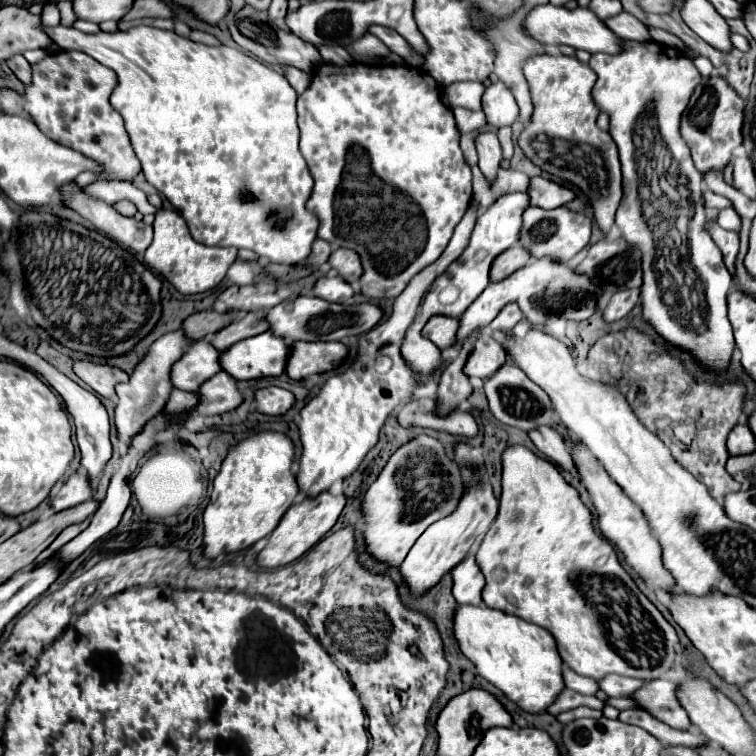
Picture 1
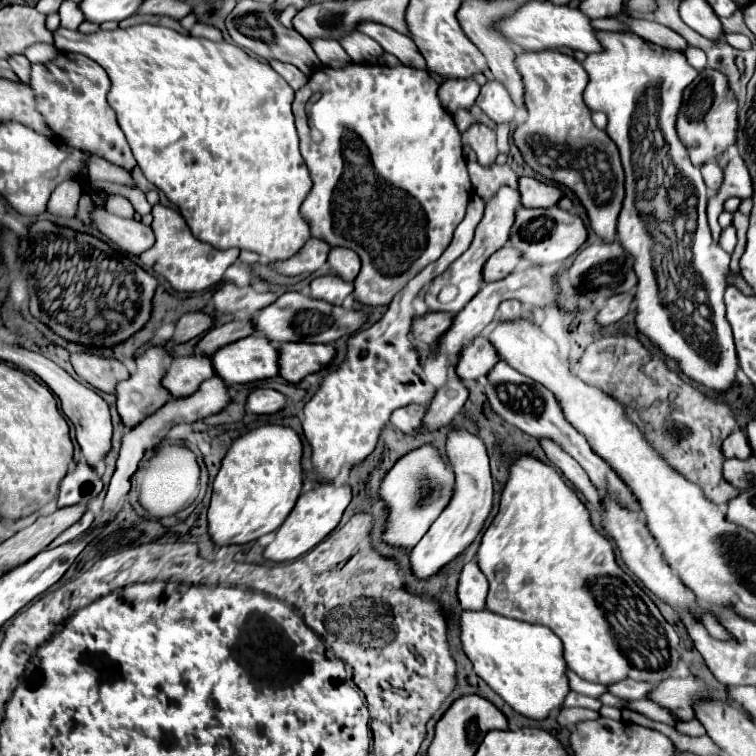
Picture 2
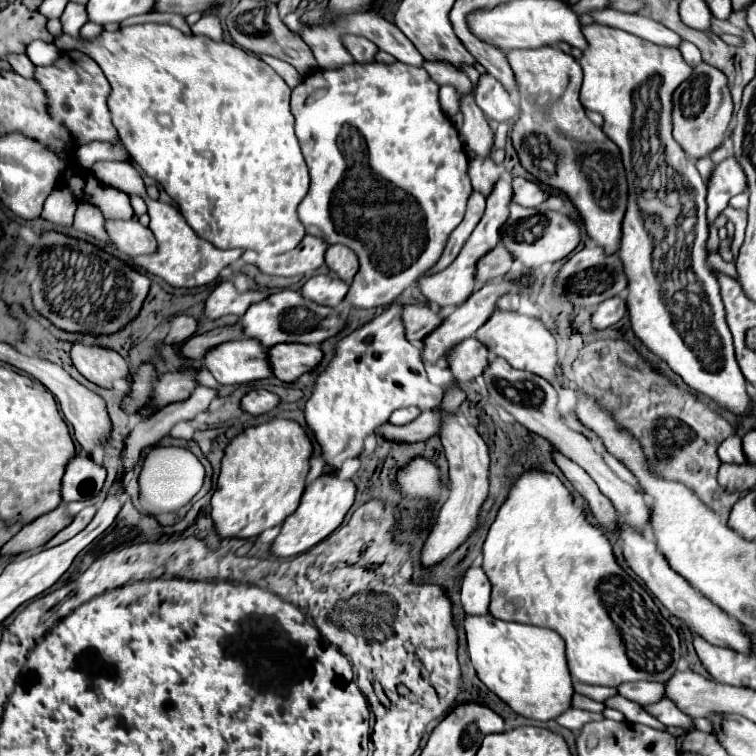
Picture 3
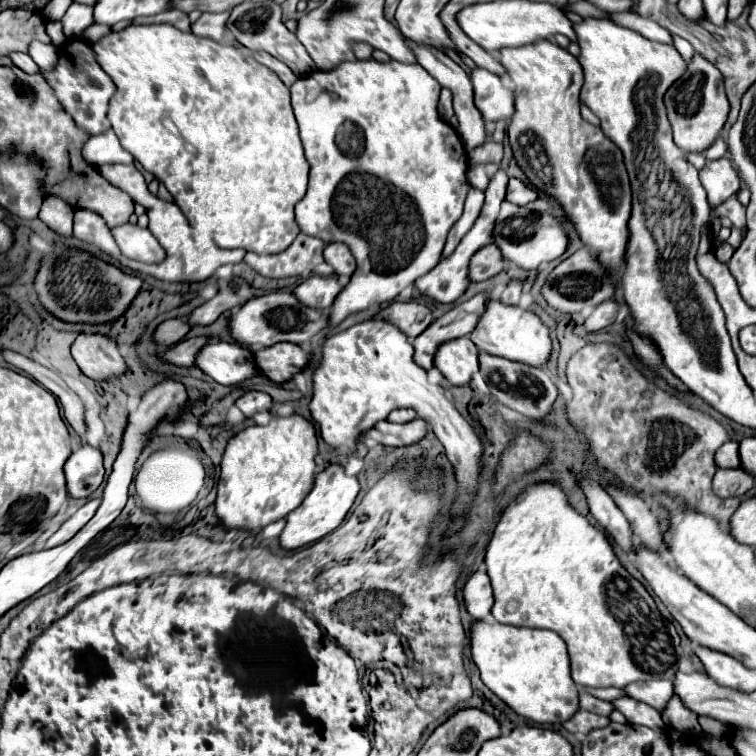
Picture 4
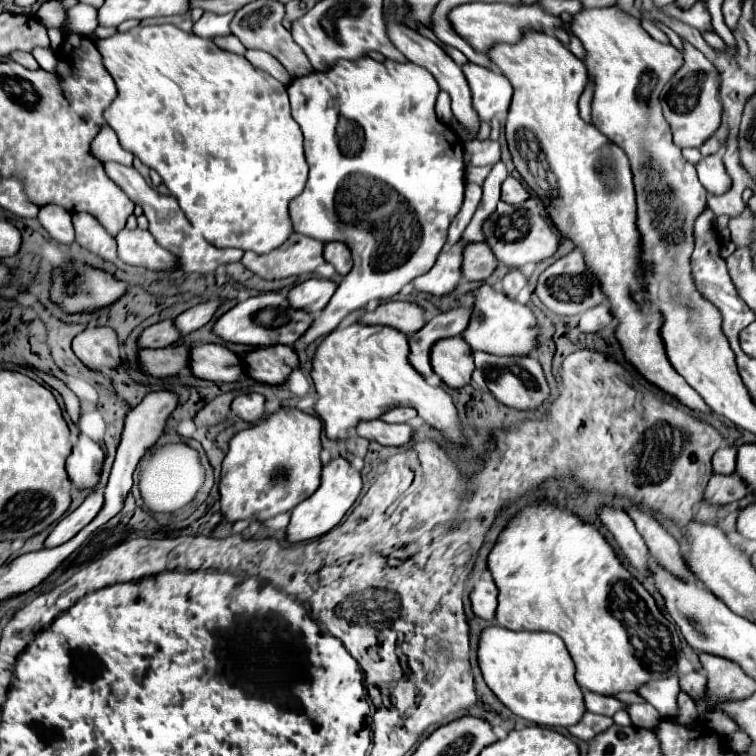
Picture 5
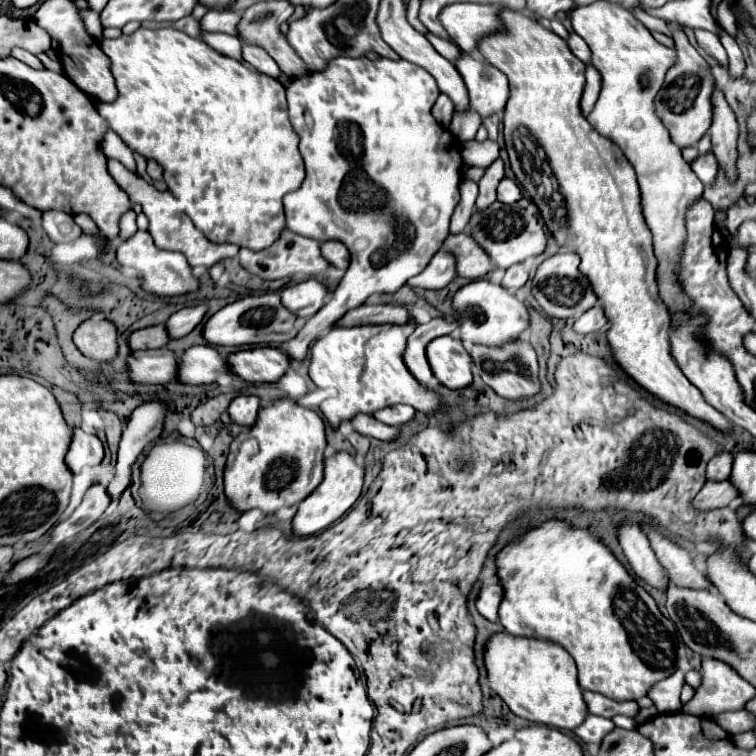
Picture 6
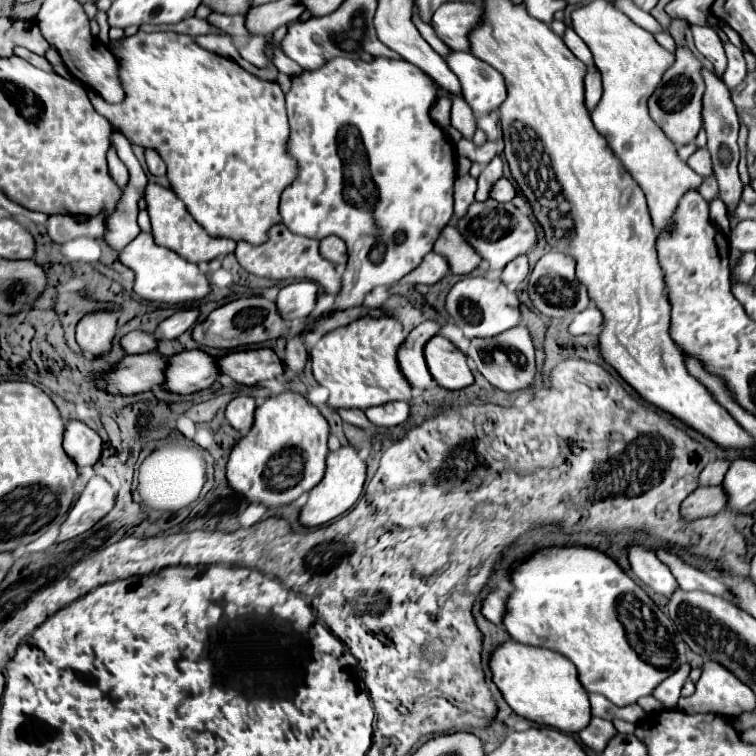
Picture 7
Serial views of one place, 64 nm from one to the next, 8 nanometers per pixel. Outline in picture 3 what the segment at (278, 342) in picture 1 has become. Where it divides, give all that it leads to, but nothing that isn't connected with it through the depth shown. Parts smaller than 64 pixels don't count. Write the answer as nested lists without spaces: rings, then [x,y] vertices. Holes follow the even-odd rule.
[[[252,338],[212,348],[204,358],[204,366],[220,384],[246,384],[272,376],[268,348]]]

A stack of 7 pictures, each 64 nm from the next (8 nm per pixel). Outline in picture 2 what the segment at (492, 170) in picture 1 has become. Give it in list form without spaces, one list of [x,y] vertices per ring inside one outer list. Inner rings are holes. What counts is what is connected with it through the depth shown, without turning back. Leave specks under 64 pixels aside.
[[[474,124],[472,128],[468,128],[462,134],[462,142],[476,152],[480,166],[492,166],[496,162],[496,156],[500,154],[496,146],[496,132],[484,124]]]

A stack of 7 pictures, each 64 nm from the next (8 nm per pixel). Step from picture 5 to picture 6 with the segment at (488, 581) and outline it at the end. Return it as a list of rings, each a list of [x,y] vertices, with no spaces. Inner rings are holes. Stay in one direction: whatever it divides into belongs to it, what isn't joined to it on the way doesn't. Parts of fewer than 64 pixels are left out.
[[[498,582],[482,584],[476,596],[476,610],[490,622],[498,622],[498,602],[502,600],[502,586]]]

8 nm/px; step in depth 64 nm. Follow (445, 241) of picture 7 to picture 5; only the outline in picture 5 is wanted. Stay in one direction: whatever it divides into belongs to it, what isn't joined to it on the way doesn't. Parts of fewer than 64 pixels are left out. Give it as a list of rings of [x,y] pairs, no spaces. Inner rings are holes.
[[[470,244],[464,250],[462,274],[470,282],[484,282],[498,268],[498,260],[488,244]]]

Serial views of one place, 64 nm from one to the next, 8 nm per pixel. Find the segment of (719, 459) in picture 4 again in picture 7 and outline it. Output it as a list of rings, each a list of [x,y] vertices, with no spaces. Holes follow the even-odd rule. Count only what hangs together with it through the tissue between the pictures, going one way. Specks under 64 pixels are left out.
[[[728,460],[710,462],[700,474],[700,486],[718,486],[718,484],[722,484],[724,474],[728,472],[728,468],[730,468]]]

